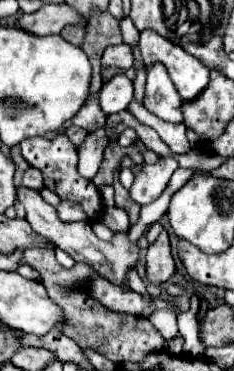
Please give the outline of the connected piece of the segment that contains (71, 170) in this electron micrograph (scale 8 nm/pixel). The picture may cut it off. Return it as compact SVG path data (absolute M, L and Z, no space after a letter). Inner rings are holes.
M59 134L53 140L45 140L43 136L27 138L19 146L21 146L21 154L29 162L29 166L41 170L43 180L45 180L45 188L53 190L61 200L73 200L73 202L81 204L85 214L87 214L87 218L89 218L89 222L101 220L103 204L101 204L99 188L91 180L83 178L77 172L77 148L69 142L69 138L65 134Z

